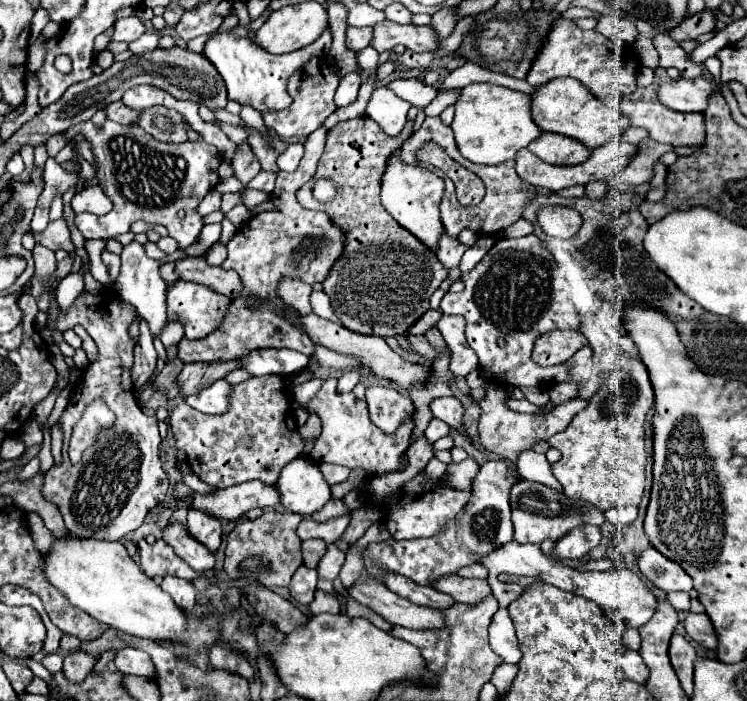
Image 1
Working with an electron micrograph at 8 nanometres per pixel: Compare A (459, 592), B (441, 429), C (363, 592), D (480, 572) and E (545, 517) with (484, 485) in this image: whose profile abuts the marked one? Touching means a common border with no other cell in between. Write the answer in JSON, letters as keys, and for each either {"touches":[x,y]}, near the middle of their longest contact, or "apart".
{"A":{"touches":[443,577]},"B":"apart","C":{"touches":[370,579]},"D":{"touches":[467,565]},"E":{"touches":[510,509]}}

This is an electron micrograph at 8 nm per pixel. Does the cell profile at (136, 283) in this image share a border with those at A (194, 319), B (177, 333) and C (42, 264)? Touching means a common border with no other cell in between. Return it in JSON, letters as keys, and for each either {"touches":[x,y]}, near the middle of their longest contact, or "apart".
{"A":{"touches":[166,305]},"B":{"touches":[163,329]},"C":"apart"}

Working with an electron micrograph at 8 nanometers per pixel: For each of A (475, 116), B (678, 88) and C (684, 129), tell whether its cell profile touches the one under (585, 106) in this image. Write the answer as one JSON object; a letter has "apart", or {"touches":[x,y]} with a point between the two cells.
{"A":{"touches":[533,117]},"B":"apart","C":{"touches":[626,115]}}

